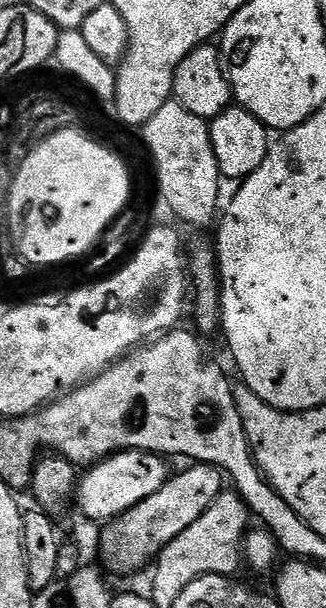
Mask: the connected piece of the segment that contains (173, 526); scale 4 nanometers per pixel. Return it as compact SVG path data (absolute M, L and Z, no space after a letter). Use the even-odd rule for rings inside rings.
M191 464L183 473L175 472L156 495L148 495L144 503L136 503L128 511L114 518L102 533L102 561L107 570L114 573L134 573L151 564L164 546L172 543L180 531L188 531L208 507L224 491L224 474L215 465Z

